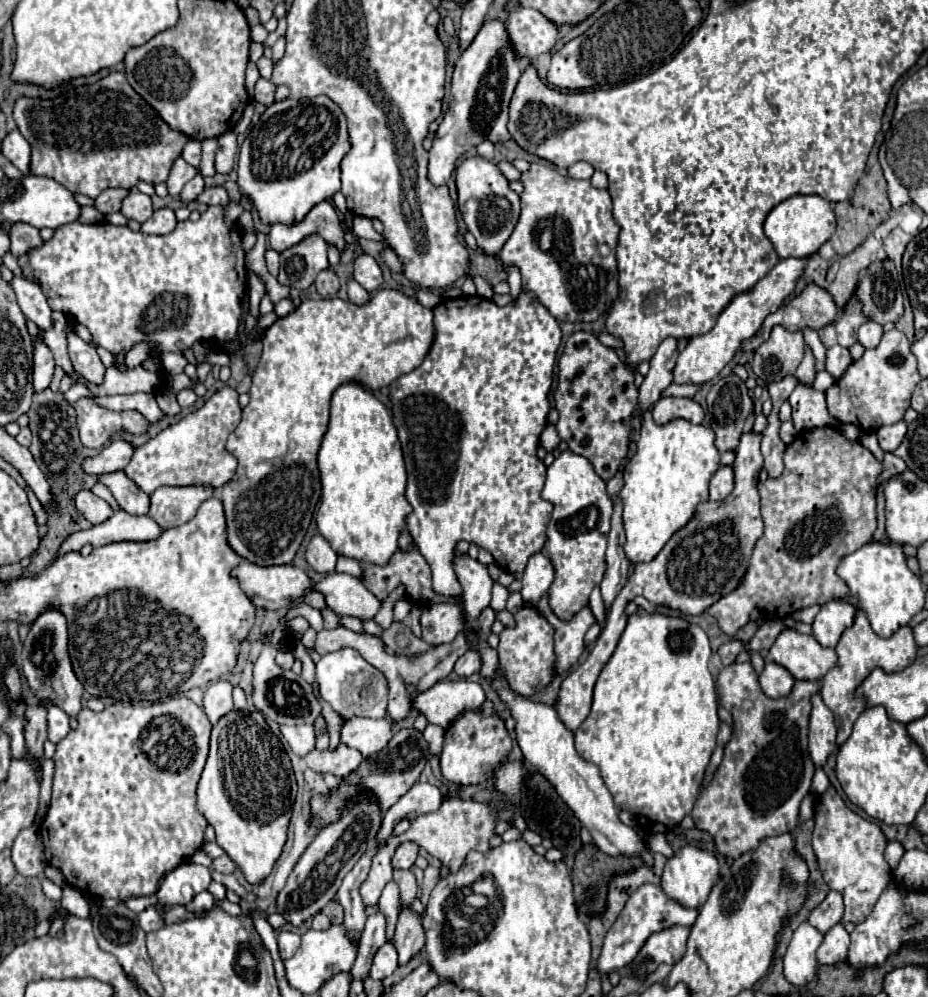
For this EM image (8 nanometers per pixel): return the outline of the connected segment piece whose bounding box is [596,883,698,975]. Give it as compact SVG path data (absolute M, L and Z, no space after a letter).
M650 883L642 885L636 893L630 895L624 911L616 919L614 927L608 931L604 945L602 945L602 951L600 951L600 957L596 961L596 971L600 975L610 975L612 971L624 969L626 965L630 965L634 961L634 957L638 955L638 951L642 949L642 945L646 943L646 939L652 933L662 931L672 925L692 927L692 923L696 921L696 915L698 915L698 909L686 909L686 907L678 905L676 901L670 901L658 885L650 885Z

